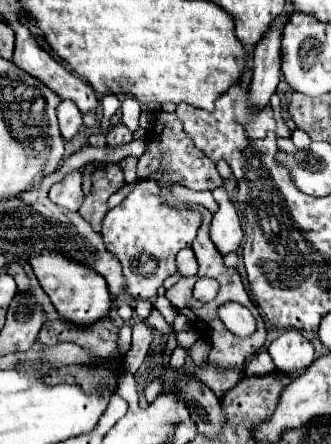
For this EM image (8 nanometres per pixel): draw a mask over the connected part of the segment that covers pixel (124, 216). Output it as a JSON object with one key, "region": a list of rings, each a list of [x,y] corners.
{"region":[[[153,179],[139,181],[127,193],[127,197],[107,211],[103,219],[103,241],[109,253],[113,253],[125,275],[125,293],[133,299],[153,299],[163,281],[175,273],[175,255],[183,247],[191,247],[201,215],[197,211],[175,211],[159,197],[159,185]]]}

